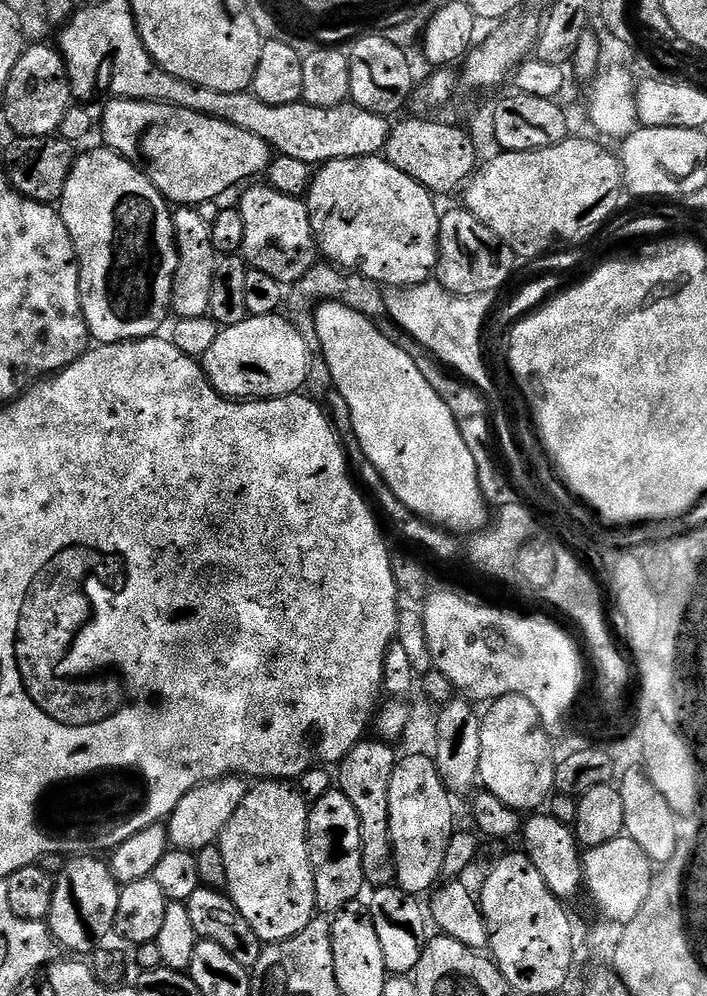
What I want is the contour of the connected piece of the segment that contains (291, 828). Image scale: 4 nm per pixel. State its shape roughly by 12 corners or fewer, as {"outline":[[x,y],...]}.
{"outline":[[249,787],[218,843],[261,942],[317,919],[299,787]]}

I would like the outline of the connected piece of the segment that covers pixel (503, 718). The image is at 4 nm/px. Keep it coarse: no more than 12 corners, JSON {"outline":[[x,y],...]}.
{"outline":[[534,702],[483,713],[479,779],[506,806],[536,808],[558,756]]}

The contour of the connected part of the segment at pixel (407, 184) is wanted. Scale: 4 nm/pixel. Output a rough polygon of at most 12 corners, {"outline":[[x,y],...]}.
{"outline":[[383,155],[315,173],[319,251],[381,286],[435,273],[433,193]]}

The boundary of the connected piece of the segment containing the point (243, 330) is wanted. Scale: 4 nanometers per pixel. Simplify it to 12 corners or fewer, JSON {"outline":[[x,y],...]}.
{"outline":[[280,314],[221,327],[202,358],[229,398],[301,391],[310,349]]}

